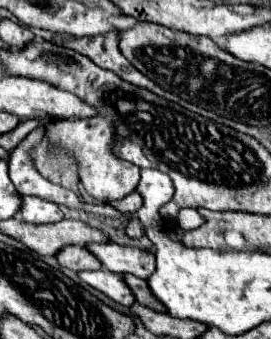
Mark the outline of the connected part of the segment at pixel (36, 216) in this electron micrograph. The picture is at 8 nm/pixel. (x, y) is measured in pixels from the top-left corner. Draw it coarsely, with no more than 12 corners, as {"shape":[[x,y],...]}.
{"shape":[[24,195],[26,223],[58,223],[64,213],[52,201]]}

